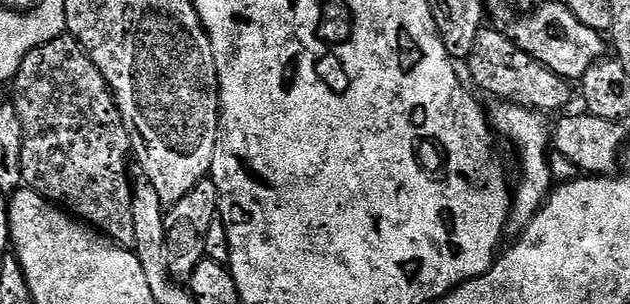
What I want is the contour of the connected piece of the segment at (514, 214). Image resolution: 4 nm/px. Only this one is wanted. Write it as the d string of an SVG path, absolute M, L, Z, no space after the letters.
M496 100L491 103L490 125L501 139L512 142L516 154L520 157L520 179L515 179L512 190L510 209L510 226L513 231L525 230L536 218L537 212L544 206L549 194L554 189L552 170L548 167L548 150L550 154L550 122L539 110L530 110L514 102Z

